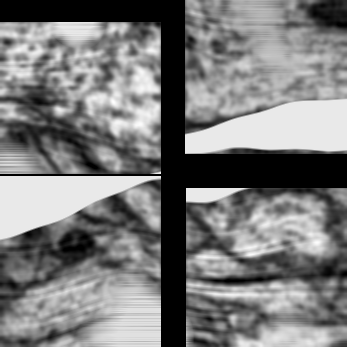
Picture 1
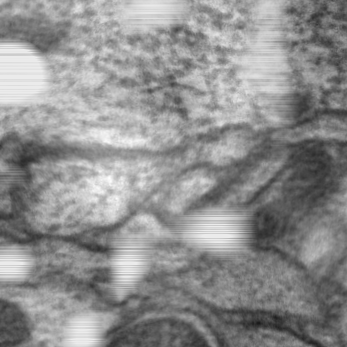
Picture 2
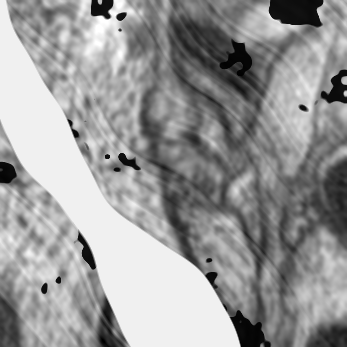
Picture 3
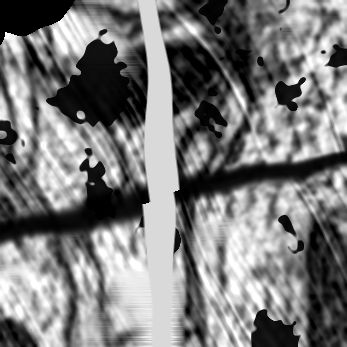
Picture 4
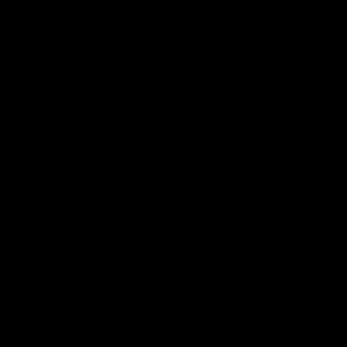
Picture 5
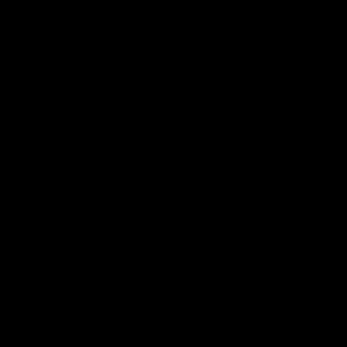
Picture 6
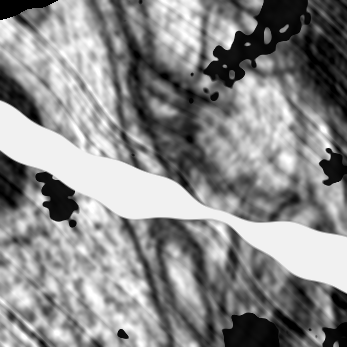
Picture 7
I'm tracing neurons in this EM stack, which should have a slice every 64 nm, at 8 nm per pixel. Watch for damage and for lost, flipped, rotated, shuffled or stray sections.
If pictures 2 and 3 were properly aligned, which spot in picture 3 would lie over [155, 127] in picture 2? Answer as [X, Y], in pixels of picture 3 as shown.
[141, 191]

